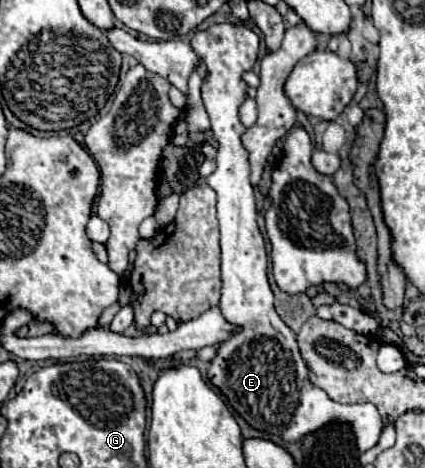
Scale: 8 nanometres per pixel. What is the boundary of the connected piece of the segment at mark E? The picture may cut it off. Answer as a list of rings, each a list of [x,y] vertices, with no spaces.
[[[220,23],[212,25],[206,31],[198,31],[192,37],[192,49],[196,55],[206,63],[208,77],[202,83],[202,101],[212,121],[212,131],[220,143],[218,147],[218,167],[208,177],[198,177],[196,185],[208,185],[218,193],[218,221],[220,221],[220,245],[222,245],[222,297],[220,297],[220,311],[224,319],[236,327],[236,331],[222,343],[218,343],[216,357],[210,361],[208,379],[212,385],[216,385],[232,405],[232,409],[254,429],[264,431],[268,435],[278,435],[286,443],[296,443],[304,435],[314,433],[322,429],[324,425],[332,423],[346,423],[352,427],[356,437],[358,451],[372,449],[382,431],[382,419],[378,415],[378,409],[372,403],[364,405],[342,405],[332,401],[322,389],[310,383],[308,379],[308,367],[300,357],[296,333],[278,317],[274,309],[274,293],[270,289],[266,269],[268,269],[268,255],[264,249],[262,233],[256,225],[256,199],[254,189],[248,181],[248,153],[242,147],[240,135],[244,133],[244,125],[238,119],[238,107],[246,99],[246,83],[242,81],[242,73],[250,71],[258,57],[260,37],[244,23],[232,25],[232,23]]]

